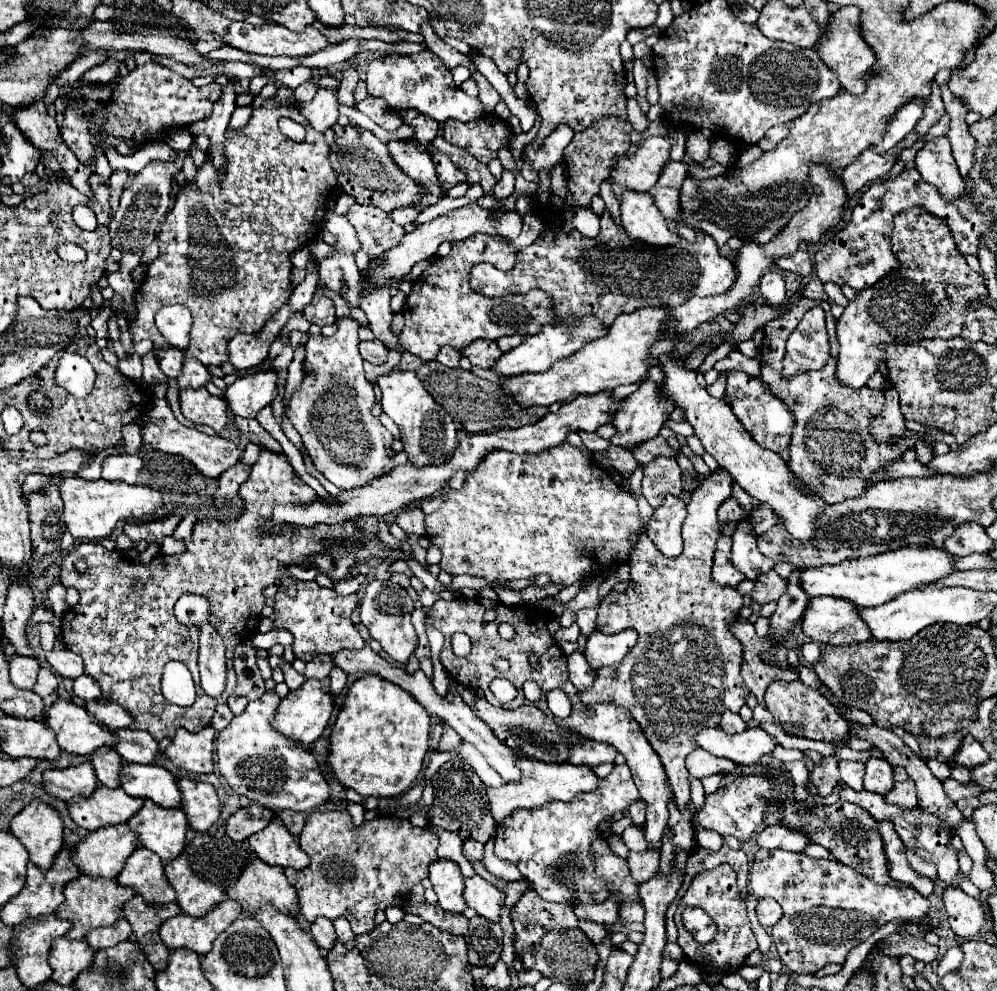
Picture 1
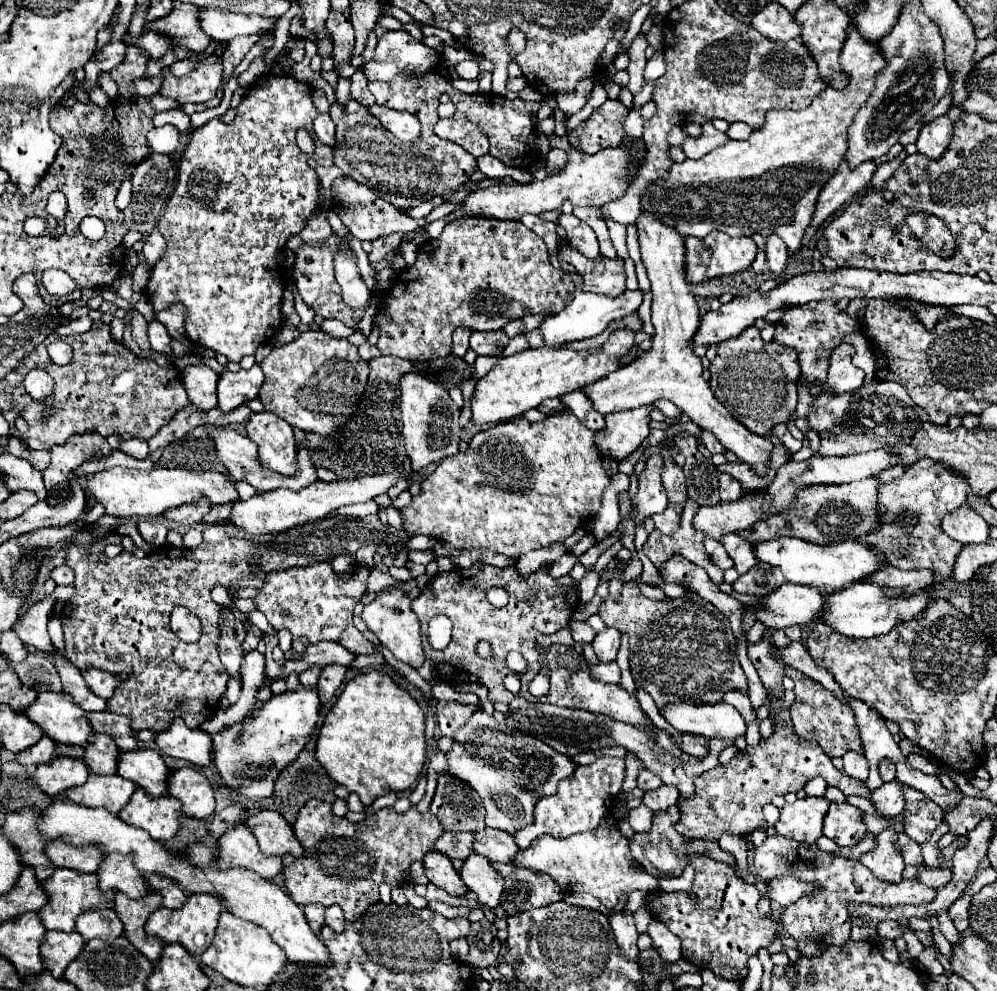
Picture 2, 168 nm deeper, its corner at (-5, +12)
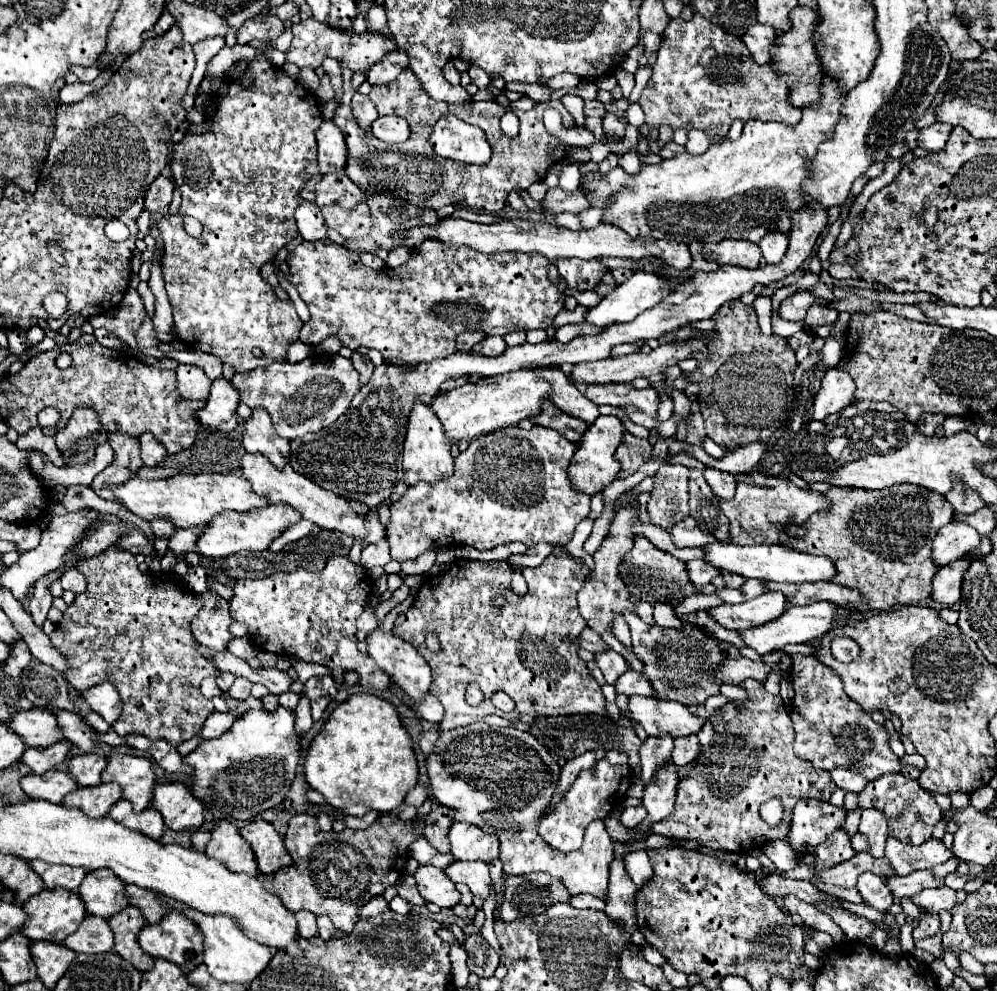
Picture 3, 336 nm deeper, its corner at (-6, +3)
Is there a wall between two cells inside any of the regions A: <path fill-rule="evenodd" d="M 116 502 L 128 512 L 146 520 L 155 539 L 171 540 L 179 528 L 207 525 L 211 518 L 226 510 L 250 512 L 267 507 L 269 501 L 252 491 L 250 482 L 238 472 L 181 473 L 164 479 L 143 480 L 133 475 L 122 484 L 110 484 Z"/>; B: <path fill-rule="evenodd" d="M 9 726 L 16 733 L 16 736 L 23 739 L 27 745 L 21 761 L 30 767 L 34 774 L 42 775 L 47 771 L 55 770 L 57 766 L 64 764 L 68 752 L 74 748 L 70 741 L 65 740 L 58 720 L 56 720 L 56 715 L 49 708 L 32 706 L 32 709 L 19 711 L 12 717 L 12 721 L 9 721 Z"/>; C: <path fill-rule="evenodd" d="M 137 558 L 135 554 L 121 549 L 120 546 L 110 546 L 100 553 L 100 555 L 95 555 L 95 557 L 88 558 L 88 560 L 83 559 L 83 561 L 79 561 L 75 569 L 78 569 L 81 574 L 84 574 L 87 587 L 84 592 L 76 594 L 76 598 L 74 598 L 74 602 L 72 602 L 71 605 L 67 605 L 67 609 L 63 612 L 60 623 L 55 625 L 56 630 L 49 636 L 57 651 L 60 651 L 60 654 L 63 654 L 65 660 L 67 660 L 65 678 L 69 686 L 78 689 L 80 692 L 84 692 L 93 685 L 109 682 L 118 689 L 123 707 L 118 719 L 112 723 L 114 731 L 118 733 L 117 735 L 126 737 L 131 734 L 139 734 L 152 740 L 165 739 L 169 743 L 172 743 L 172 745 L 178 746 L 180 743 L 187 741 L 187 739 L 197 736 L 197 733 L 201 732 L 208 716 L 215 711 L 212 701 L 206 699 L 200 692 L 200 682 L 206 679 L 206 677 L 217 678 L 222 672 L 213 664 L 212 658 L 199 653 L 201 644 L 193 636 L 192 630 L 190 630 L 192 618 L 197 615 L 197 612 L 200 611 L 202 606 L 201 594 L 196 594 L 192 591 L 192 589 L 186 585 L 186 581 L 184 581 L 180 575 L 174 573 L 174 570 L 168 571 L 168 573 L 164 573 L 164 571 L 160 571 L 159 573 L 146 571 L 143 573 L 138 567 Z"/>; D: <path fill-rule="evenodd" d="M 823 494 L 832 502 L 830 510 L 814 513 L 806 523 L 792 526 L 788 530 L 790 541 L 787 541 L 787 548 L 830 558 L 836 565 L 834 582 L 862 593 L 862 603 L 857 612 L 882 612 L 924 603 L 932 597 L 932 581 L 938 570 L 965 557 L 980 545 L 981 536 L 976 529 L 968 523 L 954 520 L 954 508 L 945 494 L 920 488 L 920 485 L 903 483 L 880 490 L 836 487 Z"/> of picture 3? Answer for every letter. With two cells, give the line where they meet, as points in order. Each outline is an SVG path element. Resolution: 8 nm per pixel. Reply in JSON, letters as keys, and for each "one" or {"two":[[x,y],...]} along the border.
{"A":{"two":[[147,522],[156,517],[166,517],[178,528]]},"B":{"two":[[65,740],[60,740],[46,747],[27,747]]},"C":"one","D":{"two":[[953,520],[950,520],[941,527],[932,538],[931,558],[940,567]]}}

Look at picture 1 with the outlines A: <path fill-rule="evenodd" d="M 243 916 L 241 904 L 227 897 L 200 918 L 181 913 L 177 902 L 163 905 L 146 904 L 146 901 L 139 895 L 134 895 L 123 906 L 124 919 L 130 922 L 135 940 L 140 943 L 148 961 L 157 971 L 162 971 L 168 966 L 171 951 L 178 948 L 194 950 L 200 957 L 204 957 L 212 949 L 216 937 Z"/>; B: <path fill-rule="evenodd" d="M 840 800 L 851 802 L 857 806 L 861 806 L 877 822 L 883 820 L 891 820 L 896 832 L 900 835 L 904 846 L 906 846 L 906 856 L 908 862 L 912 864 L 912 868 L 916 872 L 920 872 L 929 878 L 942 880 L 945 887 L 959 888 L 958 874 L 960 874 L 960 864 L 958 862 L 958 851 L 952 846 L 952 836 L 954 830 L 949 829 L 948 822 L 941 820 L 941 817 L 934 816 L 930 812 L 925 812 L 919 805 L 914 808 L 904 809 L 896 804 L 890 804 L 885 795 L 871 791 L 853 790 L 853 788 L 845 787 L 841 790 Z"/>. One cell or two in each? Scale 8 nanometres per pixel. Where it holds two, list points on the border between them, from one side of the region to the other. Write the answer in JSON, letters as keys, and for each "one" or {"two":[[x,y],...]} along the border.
{"A":{"two":[[181,913],[170,917],[158,931],[161,941],[170,951]]},"B":{"two":[[906,848],[908,847],[918,857],[930,861],[935,866],[937,877]]}}

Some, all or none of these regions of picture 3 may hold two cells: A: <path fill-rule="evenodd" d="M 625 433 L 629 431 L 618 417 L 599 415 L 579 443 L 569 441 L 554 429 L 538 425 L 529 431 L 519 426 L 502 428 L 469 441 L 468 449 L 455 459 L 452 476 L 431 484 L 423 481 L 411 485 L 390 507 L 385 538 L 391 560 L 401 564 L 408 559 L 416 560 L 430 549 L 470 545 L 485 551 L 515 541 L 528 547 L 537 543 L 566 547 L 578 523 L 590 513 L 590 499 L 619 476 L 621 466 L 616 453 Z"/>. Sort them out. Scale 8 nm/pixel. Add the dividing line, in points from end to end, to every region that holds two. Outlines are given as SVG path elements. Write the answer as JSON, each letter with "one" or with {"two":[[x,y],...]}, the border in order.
{"A":{"two":[[579,443],[569,462],[567,473],[572,485],[576,489],[587,492],[592,496]]}}

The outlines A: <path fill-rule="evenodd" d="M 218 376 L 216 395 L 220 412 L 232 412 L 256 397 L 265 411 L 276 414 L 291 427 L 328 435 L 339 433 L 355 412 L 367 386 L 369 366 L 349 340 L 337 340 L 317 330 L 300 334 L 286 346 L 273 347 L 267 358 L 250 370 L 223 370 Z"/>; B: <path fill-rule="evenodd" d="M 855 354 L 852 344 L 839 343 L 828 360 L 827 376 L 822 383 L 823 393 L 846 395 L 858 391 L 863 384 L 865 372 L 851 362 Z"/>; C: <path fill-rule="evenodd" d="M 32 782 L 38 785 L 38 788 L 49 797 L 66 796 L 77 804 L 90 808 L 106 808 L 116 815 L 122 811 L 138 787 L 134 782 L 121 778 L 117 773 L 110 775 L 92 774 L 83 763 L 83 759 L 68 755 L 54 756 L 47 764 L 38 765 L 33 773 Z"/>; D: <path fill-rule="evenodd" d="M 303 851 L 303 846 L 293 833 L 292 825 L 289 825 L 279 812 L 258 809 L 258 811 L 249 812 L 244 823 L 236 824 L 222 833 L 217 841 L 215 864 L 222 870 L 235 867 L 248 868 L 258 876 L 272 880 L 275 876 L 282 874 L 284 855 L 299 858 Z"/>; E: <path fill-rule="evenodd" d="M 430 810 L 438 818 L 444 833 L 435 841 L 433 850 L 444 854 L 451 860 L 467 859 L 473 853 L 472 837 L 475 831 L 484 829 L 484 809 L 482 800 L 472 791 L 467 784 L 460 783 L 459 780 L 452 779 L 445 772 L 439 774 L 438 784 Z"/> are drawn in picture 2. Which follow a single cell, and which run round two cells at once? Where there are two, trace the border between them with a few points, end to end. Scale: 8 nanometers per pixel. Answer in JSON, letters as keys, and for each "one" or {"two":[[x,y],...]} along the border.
{"A":{"two":[[260,364],[259,367],[262,371],[263,381],[258,388],[256,397]]},"B":"one","C":{"two":[[90,773],[81,784],[72,785],[63,795]]},"D":{"two":[[243,824],[254,836],[258,847],[265,854],[281,857]]},"E":{"two":[[444,832],[450,831],[453,834],[461,831],[474,832]]}}

